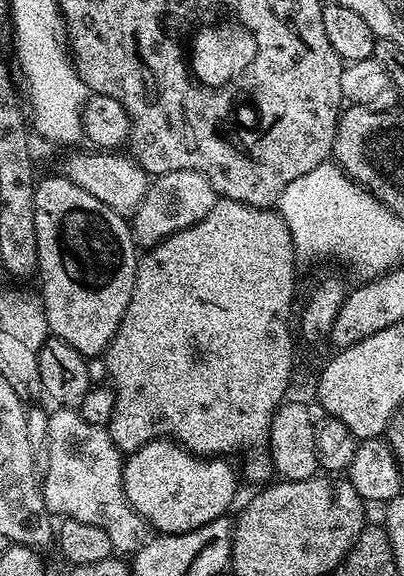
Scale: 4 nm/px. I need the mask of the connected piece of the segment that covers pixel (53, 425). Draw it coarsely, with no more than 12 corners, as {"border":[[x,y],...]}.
{"border":[[48,418],[48,513],[100,527],[116,553],[147,543],[104,425]]}

